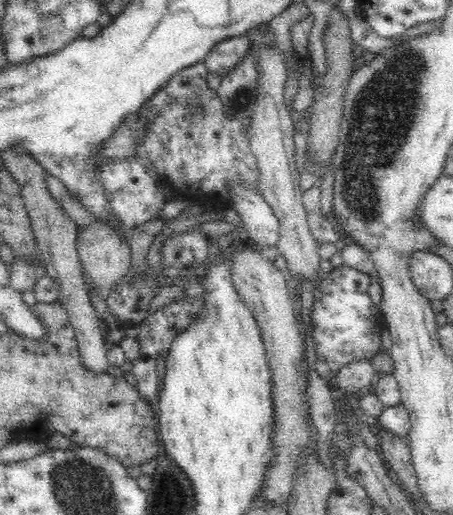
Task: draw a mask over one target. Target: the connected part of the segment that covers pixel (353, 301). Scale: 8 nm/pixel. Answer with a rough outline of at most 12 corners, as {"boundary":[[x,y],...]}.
{"boundary":[[334,267],[314,295],[315,372],[328,384],[381,351],[369,274]]}

